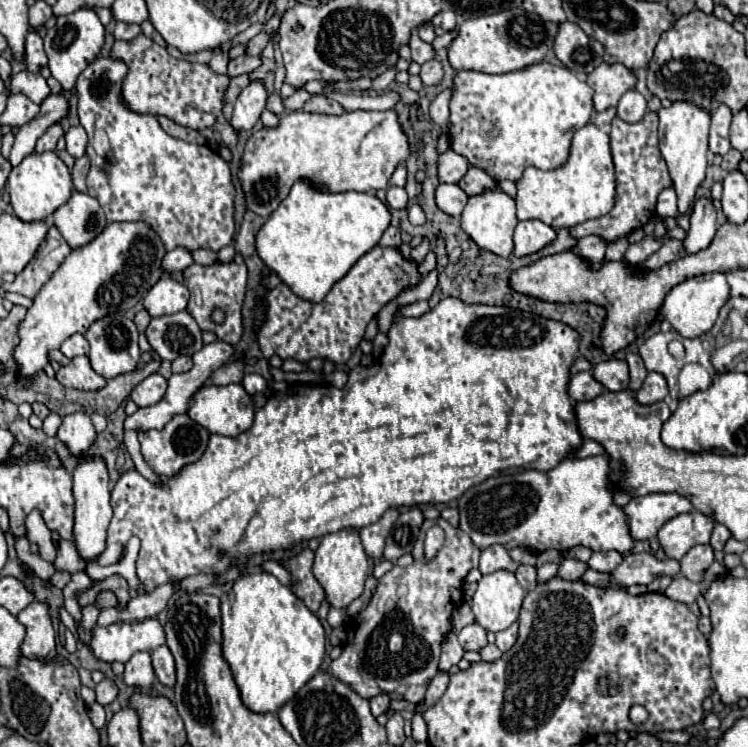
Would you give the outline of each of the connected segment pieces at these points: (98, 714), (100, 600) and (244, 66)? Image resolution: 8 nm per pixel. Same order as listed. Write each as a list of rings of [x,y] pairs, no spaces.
[[[91,704],[89,706],[89,716],[91,716],[91,722],[97,730],[101,730],[105,726],[105,708],[101,704]]]
[[[103,590],[103,592],[99,592],[99,594],[97,594],[95,606],[97,606],[97,608],[101,608],[101,610],[103,610],[103,608],[109,608],[109,606],[117,608],[117,606],[119,606],[119,600],[117,600],[117,596],[115,596],[113,592]]]
[[[239,56],[239,58],[235,58],[235,60],[229,62],[227,76],[229,78],[235,78],[239,74],[247,74],[247,72],[255,70],[259,64],[261,64],[261,58],[259,56]]]

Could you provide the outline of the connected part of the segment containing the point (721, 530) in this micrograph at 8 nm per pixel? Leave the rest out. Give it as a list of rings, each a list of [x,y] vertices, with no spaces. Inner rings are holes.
[[[715,524],[715,528],[713,528],[713,534],[711,534],[711,540],[709,540],[709,544],[711,544],[711,548],[715,550],[715,556],[719,558],[719,562],[721,562],[721,554],[723,554],[723,546],[725,546],[725,542],[731,538],[731,532],[723,526],[723,524]]]

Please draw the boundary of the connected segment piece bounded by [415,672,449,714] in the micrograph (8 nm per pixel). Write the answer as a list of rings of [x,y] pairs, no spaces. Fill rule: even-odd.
[[[439,672],[439,674],[431,680],[431,684],[429,684],[429,688],[427,688],[427,692],[425,692],[425,698],[423,698],[423,704],[417,704],[415,710],[421,714],[421,712],[425,712],[431,704],[435,704],[435,702],[443,696],[443,692],[445,692],[445,688],[447,688],[447,682],[449,682],[449,674]]]

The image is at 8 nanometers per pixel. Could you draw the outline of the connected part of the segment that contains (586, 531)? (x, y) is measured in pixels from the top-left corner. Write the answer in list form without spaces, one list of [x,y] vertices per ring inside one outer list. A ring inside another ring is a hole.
[[[607,454],[589,456],[589,458],[567,458],[559,466],[549,472],[525,470],[519,474],[487,478],[485,482],[469,488],[459,498],[459,528],[471,536],[471,540],[481,548],[489,548],[491,544],[501,544],[507,550],[511,548],[527,548],[533,552],[543,552],[555,548],[559,552],[567,552],[573,546],[589,546],[593,552],[617,550],[623,556],[631,552],[633,538],[629,534],[627,514],[621,506],[613,502],[615,488],[611,486],[611,458]]]

